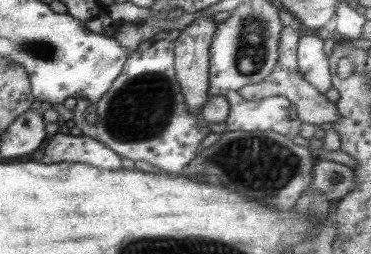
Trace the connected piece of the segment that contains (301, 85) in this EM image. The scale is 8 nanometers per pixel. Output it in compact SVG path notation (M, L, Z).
M289 26L283 28L278 49L280 58L277 61L275 70L263 82L255 85L247 85L243 88L243 96L248 99L262 99L270 96L285 95L298 108L301 120L318 126L328 122L333 124L339 117L338 104L327 98L316 86L313 86L301 72L298 61L298 46L301 38L298 30Z

